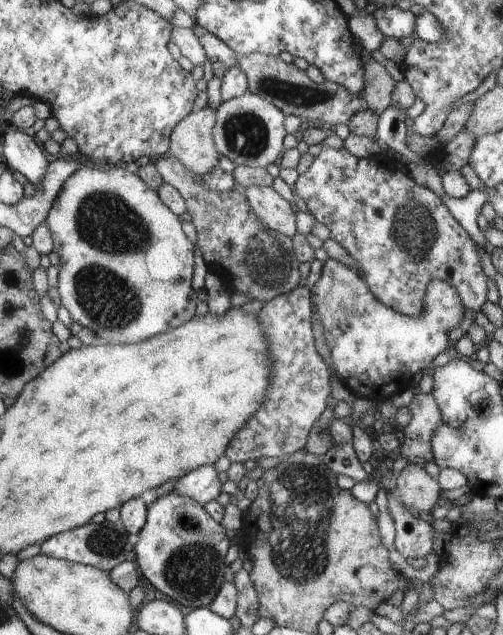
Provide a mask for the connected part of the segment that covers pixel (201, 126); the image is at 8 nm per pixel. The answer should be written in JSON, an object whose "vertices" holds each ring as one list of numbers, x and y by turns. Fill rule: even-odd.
{"vertices":[[211,106,194,109,184,117,171,132,167,155,177,158,191,173,202,177,208,171,218,167,220,153,215,147,212,131,216,124,216,110]]}

